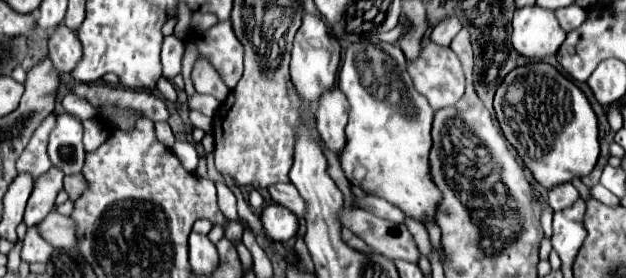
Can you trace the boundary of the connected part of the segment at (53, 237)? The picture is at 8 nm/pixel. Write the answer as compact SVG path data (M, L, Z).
M51 211L51 215L47 215L47 219L39 225L39 231L57 249L69 249L77 245L75 221L57 211Z

